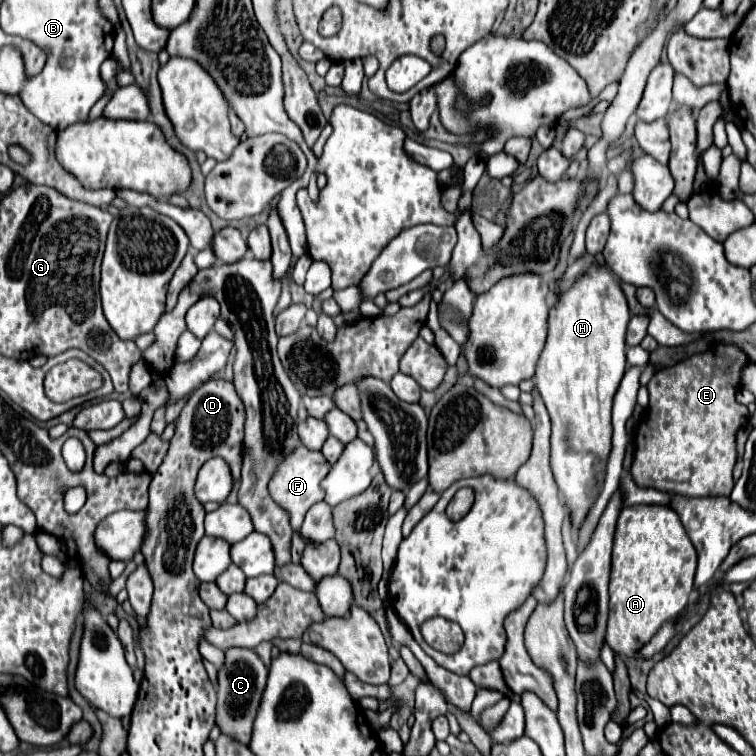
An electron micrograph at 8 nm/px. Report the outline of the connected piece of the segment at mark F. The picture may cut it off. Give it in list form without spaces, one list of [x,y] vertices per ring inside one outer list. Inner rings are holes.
[[[297,445],[291,453],[287,453],[287,457],[283,457],[283,461],[275,467],[275,473],[269,481],[269,493],[273,497],[273,501],[285,509],[289,513],[289,521],[291,527],[295,531],[301,529],[301,523],[305,519],[305,513],[319,501],[323,501],[325,493],[321,489],[321,479],[329,473],[331,465],[325,461],[325,457],[321,455],[321,451],[309,451],[303,445]]]

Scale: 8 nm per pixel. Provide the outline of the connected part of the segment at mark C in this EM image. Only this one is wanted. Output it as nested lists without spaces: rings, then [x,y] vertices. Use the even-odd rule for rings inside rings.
[[[227,649],[225,663],[217,669],[217,715],[215,723],[223,735],[229,735],[241,745],[249,745],[253,721],[261,703],[261,695],[267,683],[267,667],[259,661],[259,655],[253,649]]]

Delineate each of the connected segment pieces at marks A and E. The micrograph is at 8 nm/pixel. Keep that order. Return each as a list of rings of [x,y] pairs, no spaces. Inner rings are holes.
[[[633,505],[619,513],[611,555],[605,641],[615,653],[635,657],[667,619],[687,607],[693,591],[697,551],[673,509],[665,505]]]
[[[715,345],[653,375],[649,381],[649,407],[637,427],[637,449],[631,465],[631,475],[639,487],[651,487],[683,497],[731,493],[735,483],[733,467],[737,459],[735,433],[749,421],[749,411],[745,405],[735,401],[735,393],[741,389],[741,375],[749,363],[753,361],[739,345]]]

